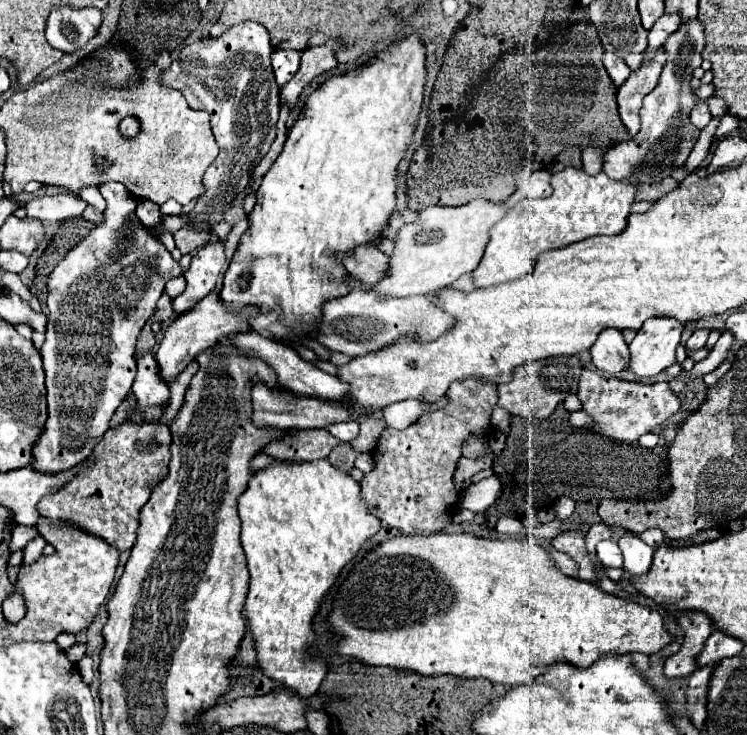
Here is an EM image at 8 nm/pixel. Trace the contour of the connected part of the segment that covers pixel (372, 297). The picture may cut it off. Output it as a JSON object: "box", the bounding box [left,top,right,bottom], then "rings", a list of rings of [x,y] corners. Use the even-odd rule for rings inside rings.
{"box":[316,290,454,358],"rings":[[[352,290],[348,296],[328,300],[324,304],[324,318],[316,340],[334,352],[348,354],[350,358],[366,356],[370,352],[382,350],[402,336],[410,336],[422,342],[440,338],[454,326],[454,318],[446,314],[440,306],[430,302],[426,296],[408,296],[408,298],[386,298],[378,292]]]}

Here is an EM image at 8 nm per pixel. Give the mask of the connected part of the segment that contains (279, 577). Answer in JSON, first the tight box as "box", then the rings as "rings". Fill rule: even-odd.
{"box":[238,460,382,698],"rings":[[[328,460],[272,464],[258,470],[250,480],[248,490],[238,500],[238,514],[242,520],[240,542],[250,572],[244,618],[254,636],[258,666],[264,676],[294,688],[302,698],[310,698],[318,692],[320,682],[328,672],[328,656],[320,652],[320,646],[314,646],[314,616],[340,570],[362,550],[362,544],[368,542],[368,538],[378,534],[382,522],[368,512],[366,504],[362,504],[360,484],[352,476],[330,466]]]}

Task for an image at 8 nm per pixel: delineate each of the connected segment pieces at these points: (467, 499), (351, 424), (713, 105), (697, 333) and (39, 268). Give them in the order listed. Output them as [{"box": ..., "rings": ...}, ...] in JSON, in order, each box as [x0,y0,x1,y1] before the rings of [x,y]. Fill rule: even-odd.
[{"box":[458,475,500,512],"rings":[[[492,475],[466,488],[460,494],[458,506],[468,508],[472,512],[484,512],[498,498],[498,494],[500,494],[500,482],[496,475]]]},{"box":[328,420,358,442],"rings":[[[348,420],[348,422],[336,422],[328,426],[328,432],[338,438],[340,442],[352,442],[358,436],[358,422]]]},{"box":[707,96,727,118],"rings":[[[712,96],[707,99],[707,104],[710,112],[712,115],[715,115],[715,117],[721,118],[727,113],[725,102],[720,98]]]},{"box":[686,330,710,350],"rings":[[[694,330],[694,334],[686,342],[686,348],[688,350],[700,350],[700,348],[704,348],[704,344],[708,340],[708,334],[710,334],[708,330]]]},{"box":[32,218,94,292],"rings":[[[70,218],[64,220],[62,226],[58,228],[58,232],[52,236],[52,240],[48,242],[48,248],[44,250],[44,254],[38,258],[36,264],[36,280],[32,284],[32,292],[44,292],[46,288],[46,280],[50,276],[50,272],[54,270],[54,266],[82,240],[88,236],[88,232],[94,228],[94,222],[88,222],[84,218]]]}]

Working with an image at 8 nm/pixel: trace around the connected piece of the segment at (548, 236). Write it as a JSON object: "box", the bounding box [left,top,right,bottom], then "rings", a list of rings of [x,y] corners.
{"box":[472,166,636,288],"rings":[[[566,166],[552,176],[552,188],[554,192],[550,198],[522,200],[498,224],[494,224],[484,258],[472,272],[476,288],[528,276],[534,272],[534,260],[542,252],[564,248],[590,236],[614,236],[624,232],[636,192],[630,184],[614,182],[604,172],[600,172],[600,176],[588,176],[582,168]]]}

